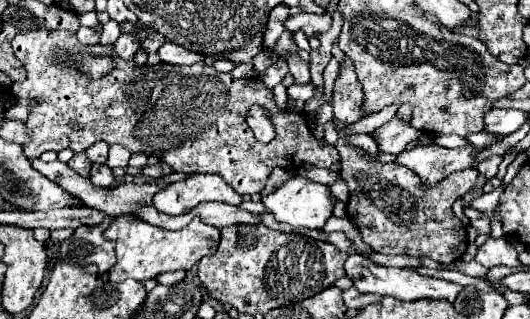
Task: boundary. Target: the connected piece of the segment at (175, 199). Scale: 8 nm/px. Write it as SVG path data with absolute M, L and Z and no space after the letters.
M194 173L188 179L172 183L154 195L154 207L166 215L184 215L206 201L240 205L242 197L220 175L206 173Z

